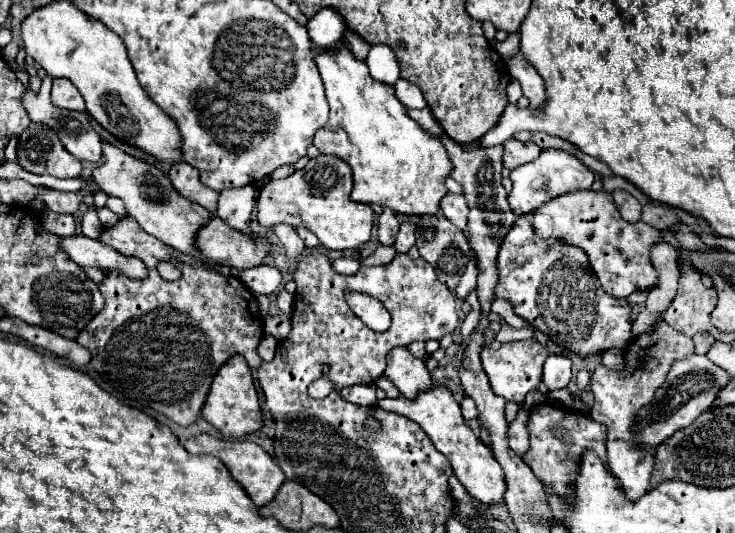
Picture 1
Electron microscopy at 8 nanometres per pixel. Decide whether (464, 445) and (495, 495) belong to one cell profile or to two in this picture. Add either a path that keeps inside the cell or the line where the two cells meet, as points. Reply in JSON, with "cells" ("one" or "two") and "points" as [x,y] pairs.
{"cells":"one","points":[[487,492]]}

